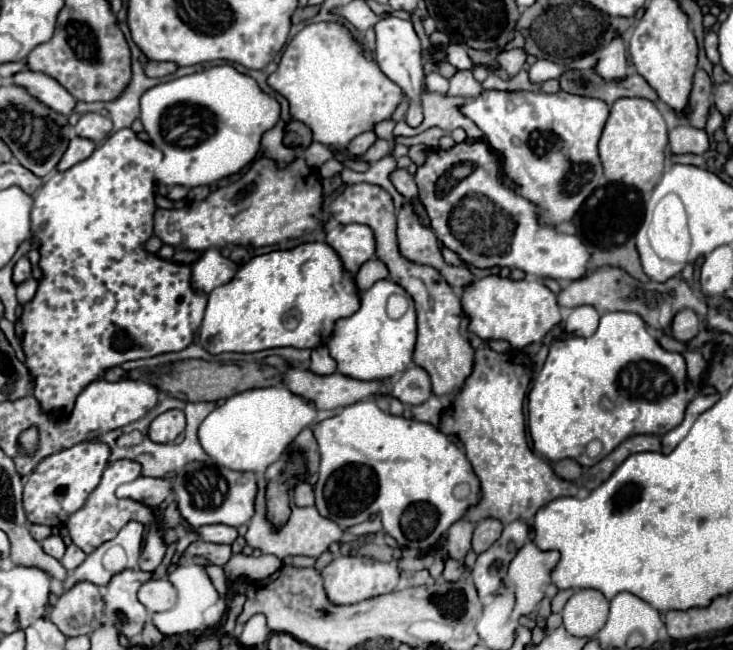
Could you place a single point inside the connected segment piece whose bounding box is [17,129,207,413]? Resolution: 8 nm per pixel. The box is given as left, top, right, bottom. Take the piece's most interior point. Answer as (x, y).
(103, 300)

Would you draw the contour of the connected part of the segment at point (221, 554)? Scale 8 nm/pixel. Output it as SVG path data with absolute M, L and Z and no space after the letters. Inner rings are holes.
M193 541L185 549L183 557L195 557L195 555L205 557L207 561L211 561L215 565L225 565L231 557L231 547L229 545L217 545L217 543L205 543L205 541Z

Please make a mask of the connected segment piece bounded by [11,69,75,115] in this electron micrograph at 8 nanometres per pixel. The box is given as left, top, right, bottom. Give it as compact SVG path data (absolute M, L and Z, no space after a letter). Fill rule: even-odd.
M19 71L11 77L13 85L19 85L23 89L29 91L29 95L33 95L35 99L39 99L43 105L47 105L49 109L69 115L75 107L75 99L73 95L61 87L53 77L39 73L39 71Z

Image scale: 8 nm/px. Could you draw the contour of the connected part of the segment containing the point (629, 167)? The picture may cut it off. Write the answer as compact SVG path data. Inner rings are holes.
M621 97L613 103L609 119L605 123L599 155L609 181L625 183L639 189L641 193L651 193L659 183L665 169L667 151L667 125L657 109L657 105L643 97Z

